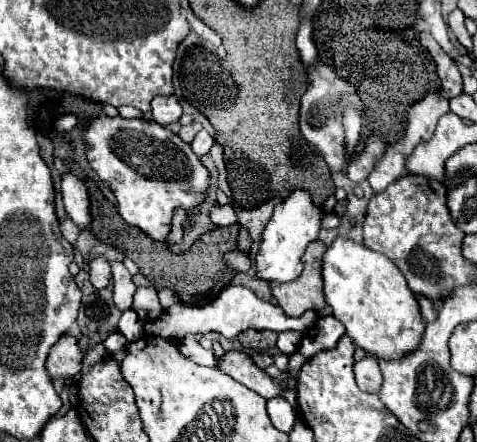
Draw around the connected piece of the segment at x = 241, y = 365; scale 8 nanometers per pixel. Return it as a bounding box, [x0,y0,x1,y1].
[217,350,297,406]

